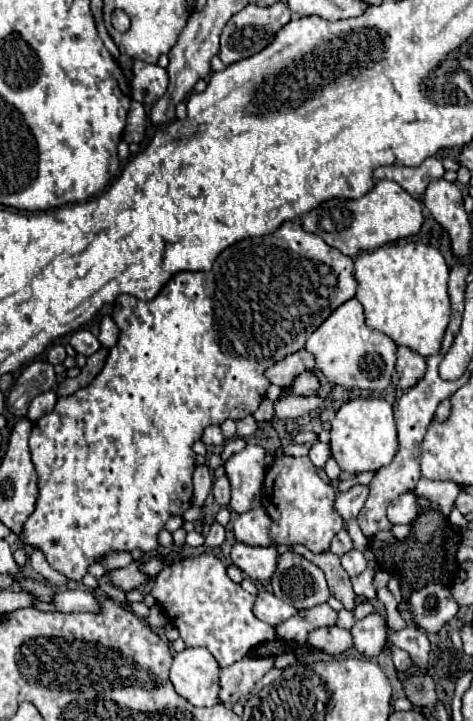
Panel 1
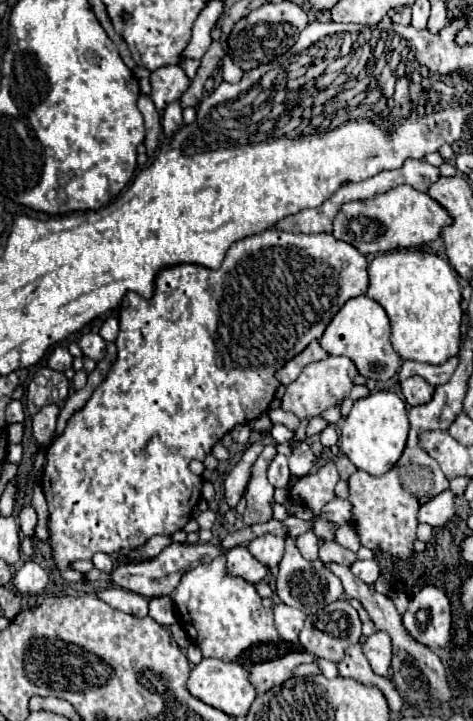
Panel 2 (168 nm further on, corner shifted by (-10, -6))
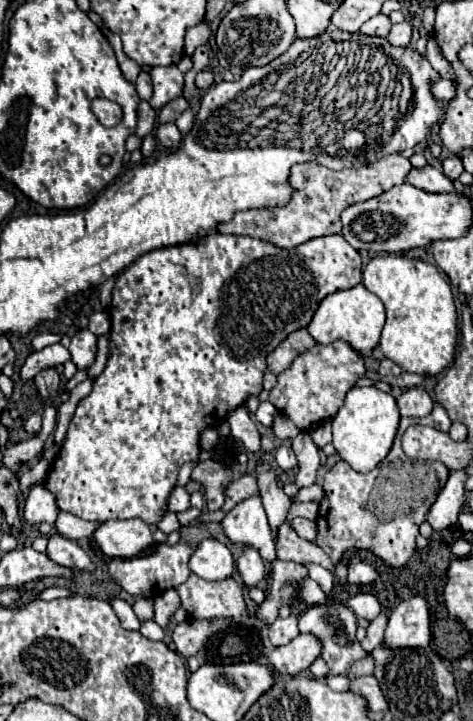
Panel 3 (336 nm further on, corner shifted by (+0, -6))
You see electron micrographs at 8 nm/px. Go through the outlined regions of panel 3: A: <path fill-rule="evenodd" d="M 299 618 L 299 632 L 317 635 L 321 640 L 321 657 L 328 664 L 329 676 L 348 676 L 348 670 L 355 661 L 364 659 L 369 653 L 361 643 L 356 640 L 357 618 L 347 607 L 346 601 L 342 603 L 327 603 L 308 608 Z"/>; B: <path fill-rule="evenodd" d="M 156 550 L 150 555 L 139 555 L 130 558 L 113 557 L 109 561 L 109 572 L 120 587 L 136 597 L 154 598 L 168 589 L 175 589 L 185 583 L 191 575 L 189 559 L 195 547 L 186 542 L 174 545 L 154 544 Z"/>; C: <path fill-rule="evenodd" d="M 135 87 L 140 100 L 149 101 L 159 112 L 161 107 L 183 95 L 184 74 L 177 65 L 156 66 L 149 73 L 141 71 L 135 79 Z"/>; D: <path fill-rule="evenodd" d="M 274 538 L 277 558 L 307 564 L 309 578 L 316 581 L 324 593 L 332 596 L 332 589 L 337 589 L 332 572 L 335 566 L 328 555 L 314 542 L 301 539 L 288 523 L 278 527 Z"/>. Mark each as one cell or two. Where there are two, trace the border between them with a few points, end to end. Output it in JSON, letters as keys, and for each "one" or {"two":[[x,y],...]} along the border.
{"A":"one","B":"one","C":{"two":[[149,73],[152,85],[152,94],[149,100]]},"D":{"two":[[306,563],[309,561],[313,562],[331,571]]}}

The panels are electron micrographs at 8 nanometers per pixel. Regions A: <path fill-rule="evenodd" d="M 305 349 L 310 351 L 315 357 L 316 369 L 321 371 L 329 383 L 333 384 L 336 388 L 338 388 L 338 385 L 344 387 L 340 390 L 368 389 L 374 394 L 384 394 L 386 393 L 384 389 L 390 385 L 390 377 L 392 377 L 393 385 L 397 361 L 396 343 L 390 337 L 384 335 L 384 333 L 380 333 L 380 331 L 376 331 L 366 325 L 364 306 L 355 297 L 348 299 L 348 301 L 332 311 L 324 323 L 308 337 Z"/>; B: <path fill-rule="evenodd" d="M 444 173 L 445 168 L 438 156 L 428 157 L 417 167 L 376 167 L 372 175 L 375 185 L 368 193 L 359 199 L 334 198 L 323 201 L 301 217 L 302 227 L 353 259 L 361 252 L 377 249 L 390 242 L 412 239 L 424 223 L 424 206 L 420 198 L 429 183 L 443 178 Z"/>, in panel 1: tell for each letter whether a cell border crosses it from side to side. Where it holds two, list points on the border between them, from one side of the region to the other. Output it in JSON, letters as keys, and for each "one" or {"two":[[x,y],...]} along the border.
{"A":"one","B":{"two":[[375,180],[379,178],[395,180],[413,196],[419,198]]}}

